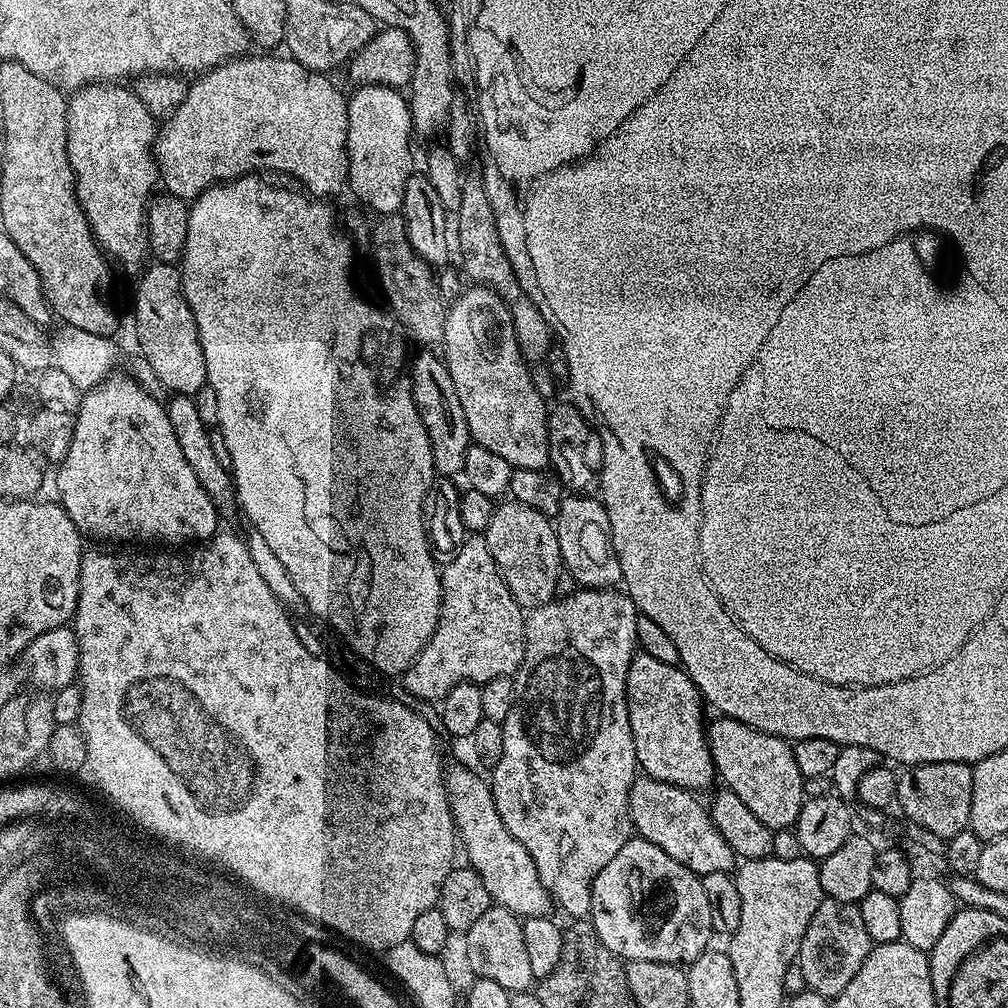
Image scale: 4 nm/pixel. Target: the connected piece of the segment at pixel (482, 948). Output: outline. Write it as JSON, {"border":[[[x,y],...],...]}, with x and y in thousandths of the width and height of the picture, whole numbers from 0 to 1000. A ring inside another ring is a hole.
{"border":[[[495,899],[484,901],[482,907],[478,907],[478,911],[474,911],[474,915],[470,915],[470,919],[466,919],[466,923],[459,926],[458,929],[460,948],[464,951],[465,962],[469,964],[467,967],[477,972],[494,974],[494,978],[498,978],[505,986],[525,983],[529,979],[532,967],[530,962],[526,962],[524,943],[522,943],[522,930],[518,927],[519,922],[517,910],[511,909],[505,901]]]}

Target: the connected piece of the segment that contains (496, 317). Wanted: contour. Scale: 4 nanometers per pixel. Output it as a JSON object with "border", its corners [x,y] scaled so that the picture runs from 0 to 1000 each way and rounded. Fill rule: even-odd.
{"border":[[[464,284],[459,287],[456,295],[444,302],[444,314],[442,315],[442,335],[438,356],[444,362],[444,370],[450,379],[450,387],[454,387],[454,399],[458,399],[458,411],[462,411],[462,423],[468,440],[486,446],[486,450],[494,450],[494,454],[502,454],[508,465],[521,464],[522,466],[543,465],[544,458],[544,406],[545,402],[530,387],[528,367],[526,362],[518,355],[518,347],[514,347],[514,335],[510,335],[510,315],[506,315],[506,308],[502,300],[492,290],[487,290],[483,284]]]}

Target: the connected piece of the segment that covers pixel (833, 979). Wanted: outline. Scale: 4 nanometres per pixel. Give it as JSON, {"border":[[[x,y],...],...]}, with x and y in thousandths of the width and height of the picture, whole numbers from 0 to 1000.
{"border":[[[818,891],[812,903],[808,903],[800,927],[796,927],[792,955],[796,966],[800,966],[802,980],[822,990],[835,986],[843,970],[855,962],[855,954],[859,954],[866,938],[855,915],[852,896],[840,897]]]}

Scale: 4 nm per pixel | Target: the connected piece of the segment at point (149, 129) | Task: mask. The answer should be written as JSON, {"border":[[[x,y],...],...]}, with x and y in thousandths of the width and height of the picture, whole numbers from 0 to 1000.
{"border":[[[119,81],[87,83],[66,96],[65,149],[75,179],[75,195],[93,236],[116,263],[135,272],[149,254],[145,223],[149,199],[157,187],[155,159],[151,155],[157,119],[147,112],[130,86],[123,86],[127,85]]]}

